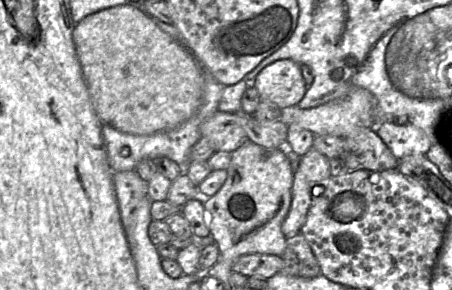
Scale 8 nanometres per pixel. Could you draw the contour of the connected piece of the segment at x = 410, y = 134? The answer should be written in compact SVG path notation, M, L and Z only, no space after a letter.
M382 120L373 129L398 160L406 156L426 155L434 144L421 129L410 123L396 125L390 120Z

